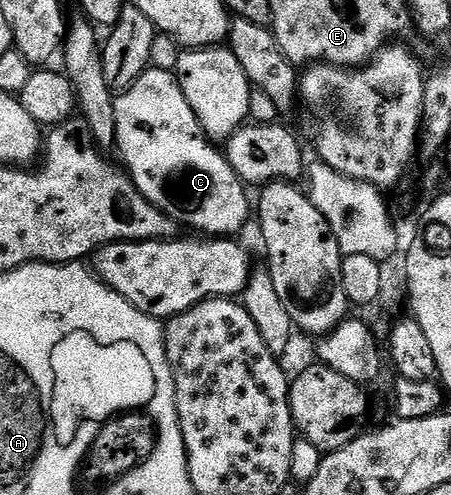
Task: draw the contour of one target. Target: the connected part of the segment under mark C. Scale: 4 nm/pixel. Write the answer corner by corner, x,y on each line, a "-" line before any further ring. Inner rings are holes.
148,68
142,75
137,78
128,89
121,91
115,97
114,107
116,108
116,150
122,153
121,165
127,174
130,175
132,181
136,184
136,188
143,194
146,199
152,203
160,212
167,214
175,224
179,227
191,226
194,230
199,230
202,236
238,236
242,229
246,226
246,221
252,218
252,198
246,195
247,187
244,185
238,173
230,167
230,161
225,153
215,143
207,138
205,132
200,128
200,124
196,120
196,112
192,112
192,108
188,108
188,100
184,100
184,92
180,88
177,77
169,70
155,70

